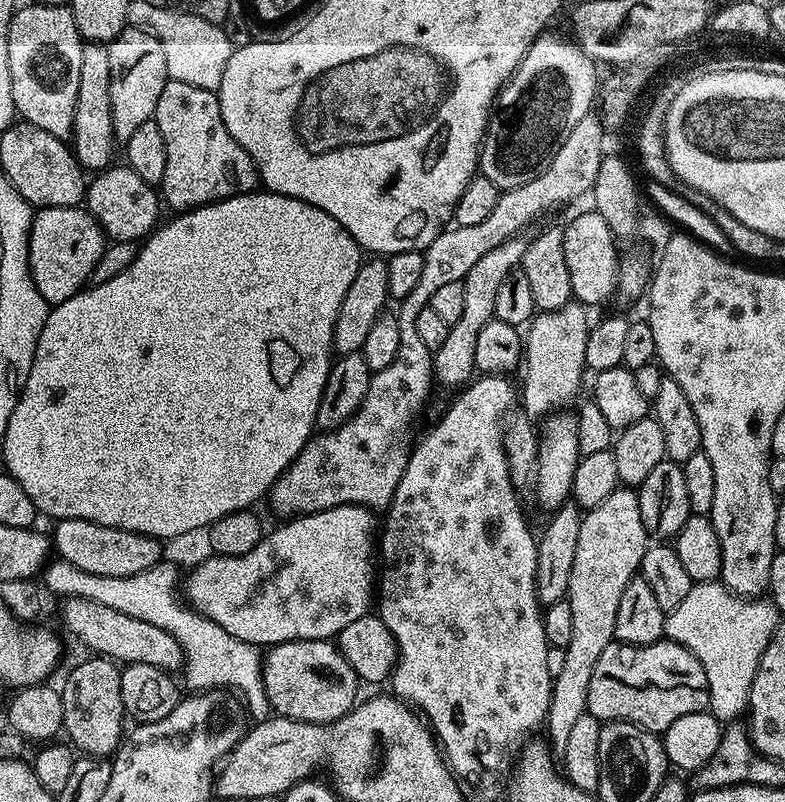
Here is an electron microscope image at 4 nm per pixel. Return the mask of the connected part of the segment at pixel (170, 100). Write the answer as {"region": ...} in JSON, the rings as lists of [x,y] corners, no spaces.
{"region":[[[169,79],[162,86],[154,119],[166,141],[166,174],[158,188],[163,203],[169,204],[173,213],[257,191],[256,164],[226,130],[216,92]]]}

